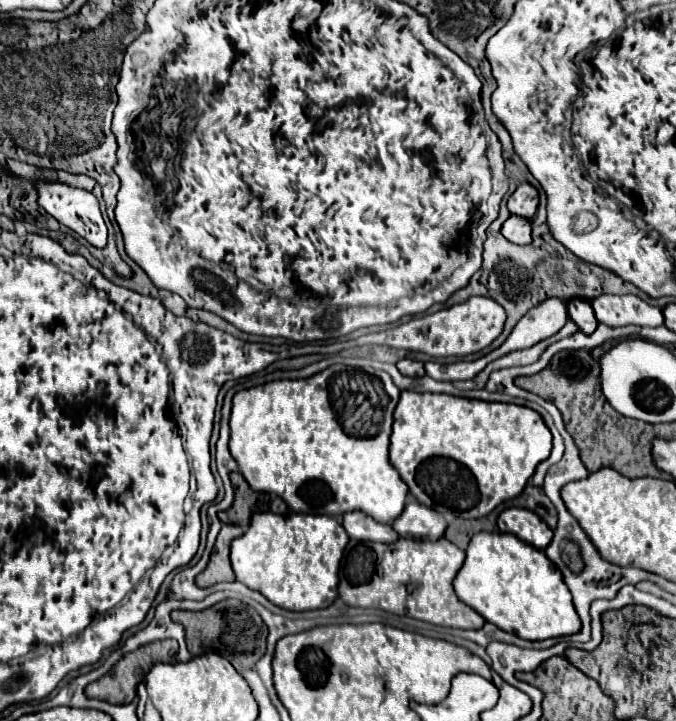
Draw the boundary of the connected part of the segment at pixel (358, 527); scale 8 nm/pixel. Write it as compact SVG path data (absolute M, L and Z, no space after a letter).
M347 512L343 528L355 540L375 540L375 542L395 542L399 534L389 526L373 520L365 512Z

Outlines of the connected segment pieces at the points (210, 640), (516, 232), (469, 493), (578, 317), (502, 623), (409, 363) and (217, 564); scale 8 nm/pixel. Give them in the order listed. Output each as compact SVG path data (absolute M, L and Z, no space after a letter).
M223 600L223 602L219 602L207 610L201 610L201 612L175 610L171 614L171 620L183 624L187 648L193 656L217 652L217 654L225 656L239 672L253 668L265 652L267 626L263 624L261 616L251 606L247 606L239 600Z
M509 216L509 220L501 228L503 236L519 246L531 244L531 222L523 220L521 216Z
M405 390L401 392L399 404L395 408L389 448L391 464L399 470L401 478L409 486L409 492L421 504L441 510L453 518L481 518L487 516L497 504L517 498L523 492L527 480L533 476L537 464L549 454L551 432L543 418L525 406Z
M569 300L567 302L567 312L569 312L569 318L577 324L579 332L583 334L591 334L595 328L597 328L597 320L595 320L595 314L591 312L591 304L585 302L585 300Z
M493 532L475 534L453 586L461 602L479 612L487 622L523 640L571 636L581 630L581 620L561 570L543 550L531 548L531 544L523 544L515 536Z
M399 360L397 362L397 368L401 374L407 374L407 376L425 376L425 368L423 368L423 362L417 362L417 360Z
M225 524L221 528L217 542L215 542L215 552L211 554L207 568L197 576L199 588L209 588L217 582L235 582L235 574L233 574L231 560L229 560L229 548L231 548L231 542L239 538L241 534L243 530L235 524Z

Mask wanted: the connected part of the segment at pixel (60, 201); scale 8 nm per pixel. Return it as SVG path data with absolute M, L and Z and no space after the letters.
M41 180L35 186L39 188L39 206L47 214L51 214L55 220L65 224L73 232L77 232L91 246L95 246L95 248L105 248L107 246L107 226L101 218L99 202L91 192L81 190L81 188L73 188L73 186L67 186L67 184L49 184L49 182L41 182Z

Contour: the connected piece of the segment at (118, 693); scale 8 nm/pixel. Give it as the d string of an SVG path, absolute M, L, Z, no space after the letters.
M159 640L159 642L151 642L143 648L137 648L135 652L127 654L107 676L103 676L97 682L91 682L85 688L85 694L89 698L97 698L97 700L105 700L111 704L129 704L135 698L137 692L137 684L143 680L143 676L151 670L153 664L157 662L177 662L177 642L175 640Z

